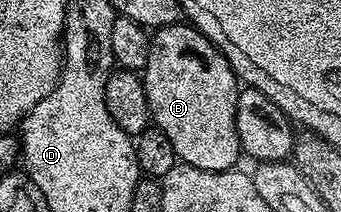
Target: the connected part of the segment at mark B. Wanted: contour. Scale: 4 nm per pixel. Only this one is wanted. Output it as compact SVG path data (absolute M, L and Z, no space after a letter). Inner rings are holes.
M186 22L159 28L151 35L148 62L140 73L148 94L150 119L172 142L175 157L200 170L228 172L243 155L236 134L240 81L219 48Z

